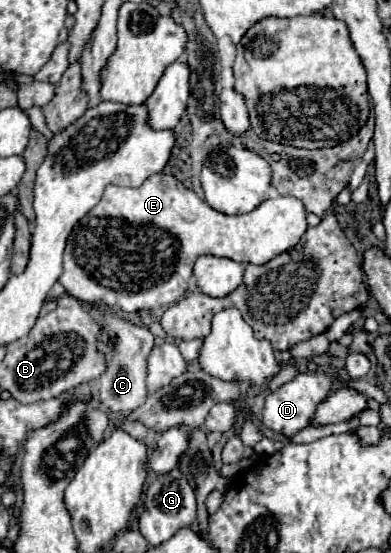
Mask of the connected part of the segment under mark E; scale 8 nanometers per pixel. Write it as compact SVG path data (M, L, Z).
M158 173L136 189L106 187L100 203L72 229L64 251L64 271L58 281L68 295L80 301L120 307L126 313L150 311L184 297L192 267L200 255L264 265L290 251L306 229L306 209L296 197L266 199L252 213L230 217L208 207L174 175Z

